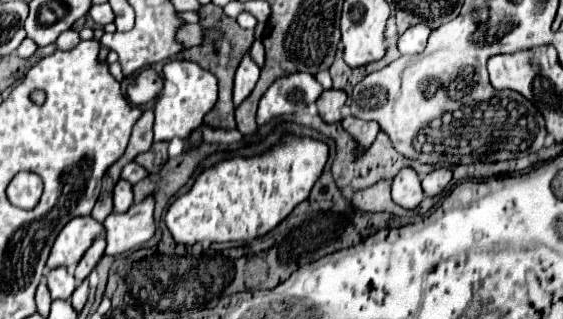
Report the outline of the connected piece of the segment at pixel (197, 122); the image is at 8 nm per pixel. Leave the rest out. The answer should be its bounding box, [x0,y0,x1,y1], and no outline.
[155,60,217,142]

